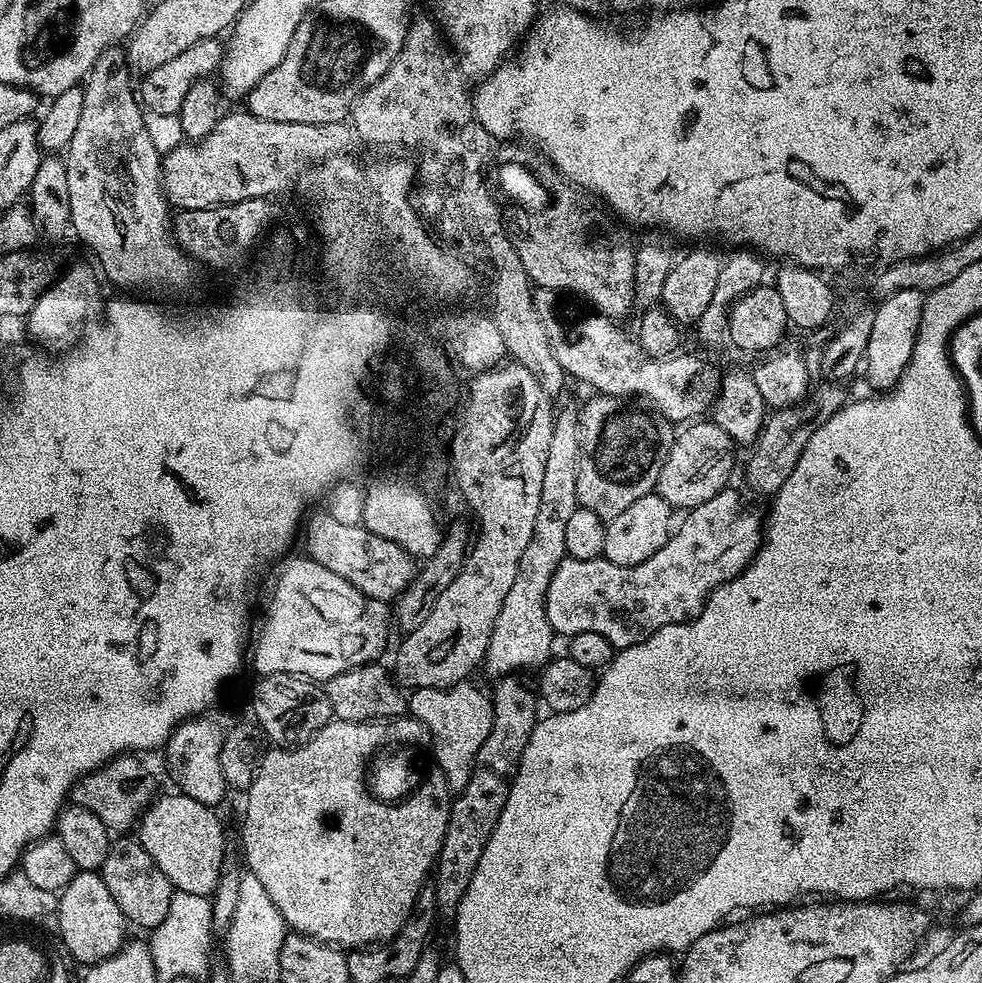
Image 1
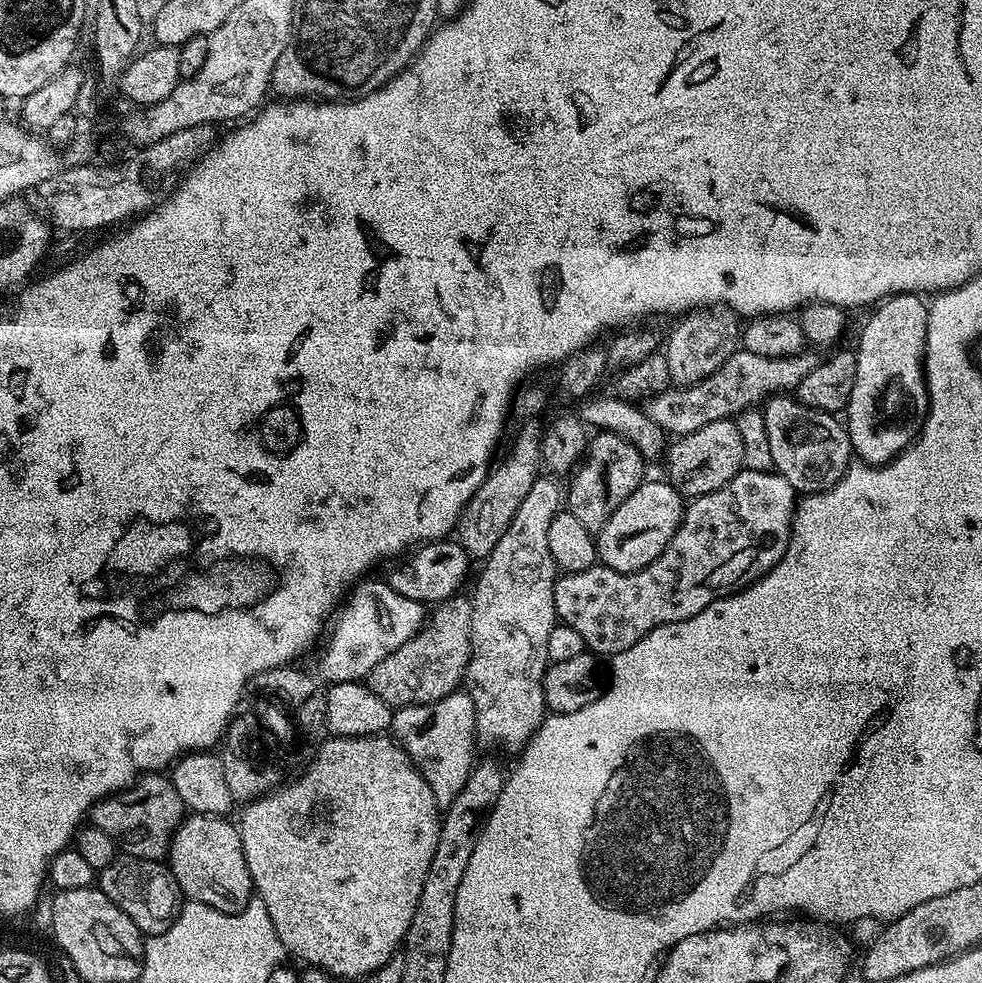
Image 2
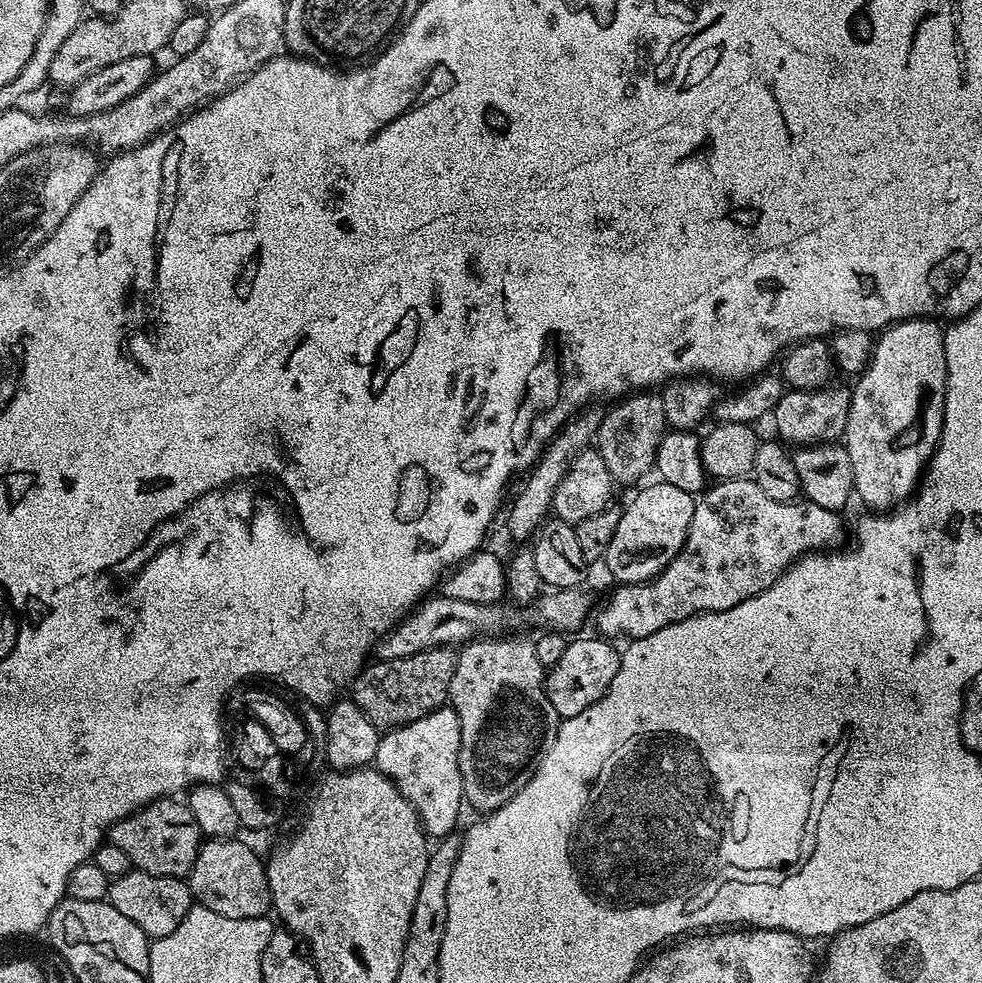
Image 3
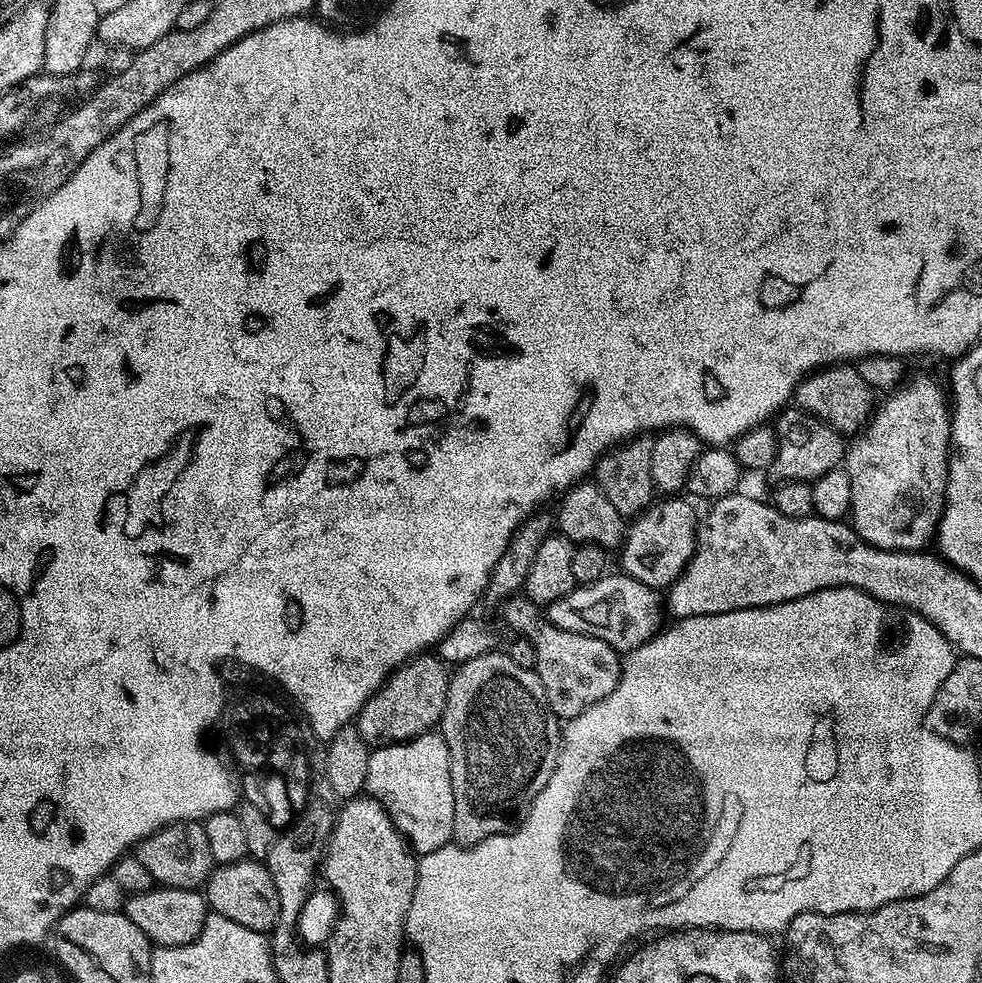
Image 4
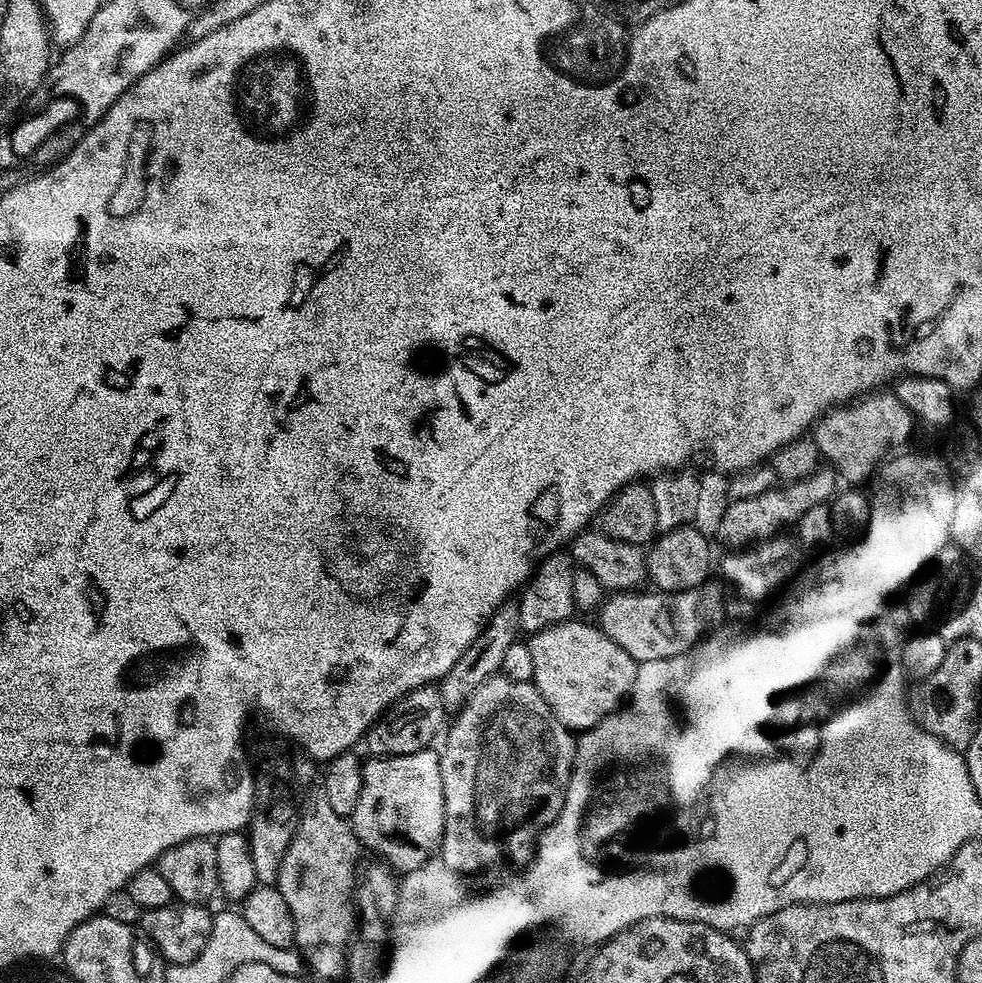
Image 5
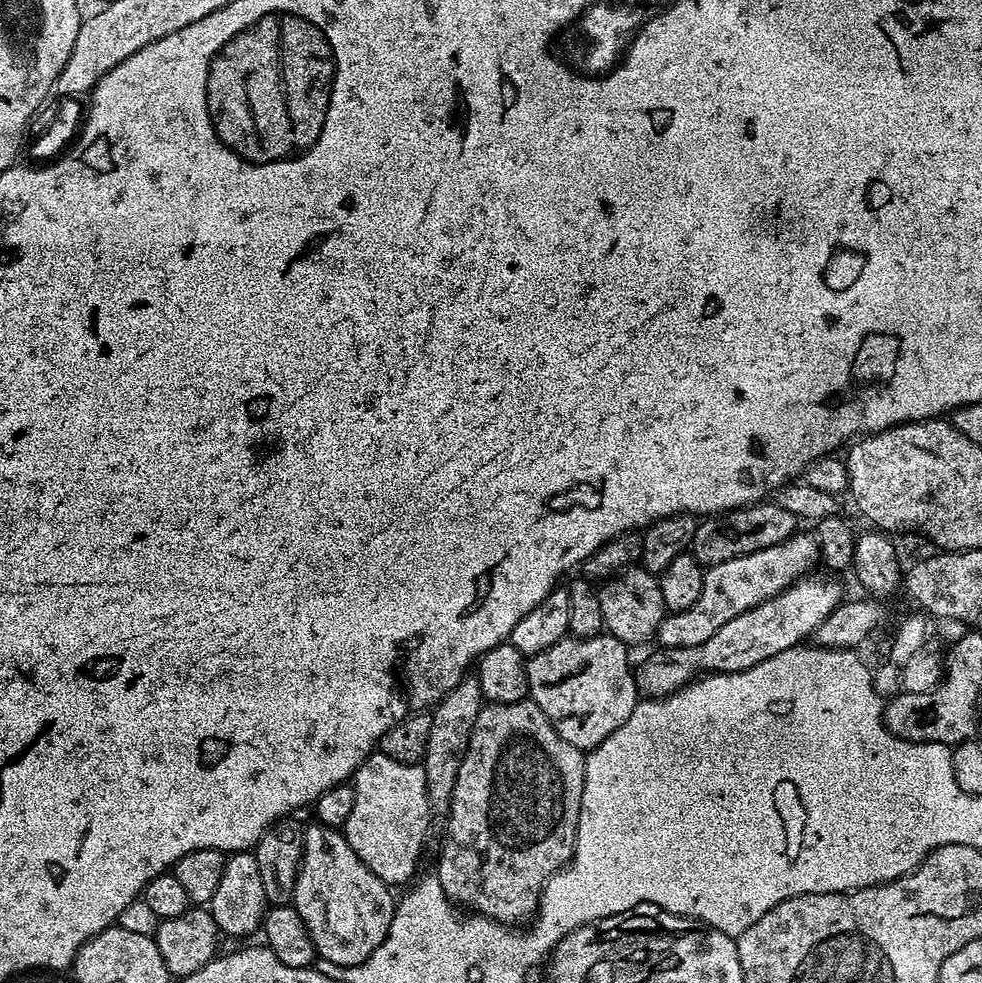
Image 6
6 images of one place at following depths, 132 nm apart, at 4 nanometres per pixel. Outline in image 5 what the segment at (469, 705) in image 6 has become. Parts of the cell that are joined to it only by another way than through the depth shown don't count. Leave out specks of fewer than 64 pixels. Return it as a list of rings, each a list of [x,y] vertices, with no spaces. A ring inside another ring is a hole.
[[[509,598],[496,607],[494,614],[478,634],[478,638],[474,638],[474,642],[470,642],[470,646],[466,646],[466,650],[458,658],[458,662],[454,662],[454,666],[450,666],[450,670],[446,670],[444,677],[439,680],[438,687],[442,694],[442,706],[445,713],[459,712],[463,704],[470,698],[470,694],[474,690],[478,690],[478,686],[482,686],[482,682],[486,682],[491,676],[500,672],[506,650],[510,650],[510,646],[517,643],[519,636],[516,635],[521,635],[521,632],[520,605],[515,599]]]

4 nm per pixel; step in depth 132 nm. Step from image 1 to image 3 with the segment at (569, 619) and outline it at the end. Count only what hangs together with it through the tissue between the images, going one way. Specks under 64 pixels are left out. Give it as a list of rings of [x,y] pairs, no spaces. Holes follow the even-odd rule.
[[[751,478],[720,480],[713,484],[716,485],[712,489],[709,487],[696,500],[694,518],[690,518],[686,542],[663,572],[642,584],[616,586],[612,597],[601,606],[600,613],[596,616],[601,637],[628,636],[627,638],[632,640],[641,640],[670,626],[675,620],[685,620],[701,612],[719,613],[722,610],[736,608],[742,602],[774,586],[780,575],[800,557],[807,556],[809,552],[835,549],[841,543],[839,540],[844,536],[841,517],[830,510],[822,510],[822,506],[814,502],[803,498],[786,501],[769,498]]]

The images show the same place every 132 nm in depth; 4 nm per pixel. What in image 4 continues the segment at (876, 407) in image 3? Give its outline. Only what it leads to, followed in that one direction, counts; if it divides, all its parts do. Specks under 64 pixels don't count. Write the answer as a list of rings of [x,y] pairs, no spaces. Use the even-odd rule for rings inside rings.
[[[928,376],[912,377],[905,381],[902,387],[895,389],[890,395],[875,409],[869,419],[868,424],[861,429],[861,432],[853,439],[852,444],[846,450],[846,467],[850,478],[852,479],[852,512],[860,521],[855,521],[854,527],[858,535],[868,544],[873,544],[876,548],[885,548],[886,550],[894,550],[895,552],[914,552],[924,550],[929,547],[928,543],[933,543],[934,537],[937,535],[940,527],[940,515],[944,512],[944,491],[948,485],[948,462],[952,452],[951,443],[951,411],[948,403],[947,395],[944,394],[939,384]]]

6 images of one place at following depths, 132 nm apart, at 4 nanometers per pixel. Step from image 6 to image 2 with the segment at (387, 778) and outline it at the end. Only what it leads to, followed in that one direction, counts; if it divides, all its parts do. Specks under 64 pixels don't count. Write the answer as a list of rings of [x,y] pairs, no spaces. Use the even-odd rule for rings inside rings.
[[[457,690],[433,704],[415,704],[414,706],[395,709],[392,713],[390,732],[396,743],[412,759],[413,764],[422,774],[422,778],[426,778],[436,803],[446,806],[450,802],[454,802],[454,798],[458,798],[458,790],[462,790],[462,786],[466,786],[466,778],[474,767],[472,740],[474,744],[477,739],[476,711],[474,710],[474,702],[468,696],[467,691]]]

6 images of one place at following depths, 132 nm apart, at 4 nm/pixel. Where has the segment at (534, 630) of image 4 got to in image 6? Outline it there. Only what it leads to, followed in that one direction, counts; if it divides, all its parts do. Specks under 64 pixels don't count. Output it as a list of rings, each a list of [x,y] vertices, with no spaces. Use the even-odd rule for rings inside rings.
[[[601,634],[583,638],[565,638],[554,642],[546,650],[542,650],[527,661],[528,665],[528,696],[540,707],[542,714],[546,714],[548,721],[558,730],[570,746],[581,750],[597,748],[630,714],[634,714],[638,703],[636,690],[636,673],[633,665],[628,665],[629,645],[622,643],[618,638]]]

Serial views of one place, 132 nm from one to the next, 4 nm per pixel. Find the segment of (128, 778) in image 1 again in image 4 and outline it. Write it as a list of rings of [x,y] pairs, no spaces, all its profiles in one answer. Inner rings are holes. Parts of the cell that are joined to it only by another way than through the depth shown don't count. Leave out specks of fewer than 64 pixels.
[[[183,820],[159,828],[157,832],[150,834],[136,845],[134,854],[138,862],[142,862],[146,870],[150,870],[153,881],[165,888],[203,889],[214,867],[206,830],[203,823],[194,820]]]

